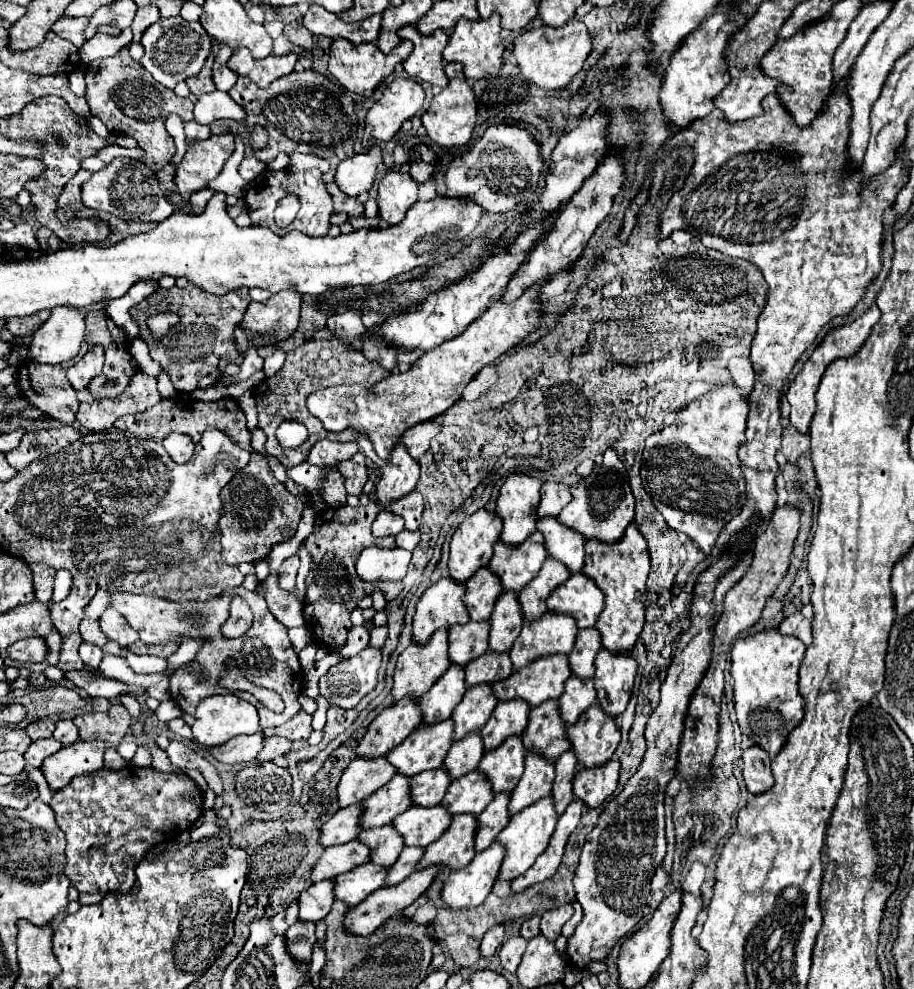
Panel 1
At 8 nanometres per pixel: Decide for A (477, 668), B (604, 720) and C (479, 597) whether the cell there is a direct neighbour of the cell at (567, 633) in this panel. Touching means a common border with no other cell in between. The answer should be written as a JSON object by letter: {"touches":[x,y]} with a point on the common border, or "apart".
{"A":{"touches":[510,660]},"B":"apart","C":"apart"}

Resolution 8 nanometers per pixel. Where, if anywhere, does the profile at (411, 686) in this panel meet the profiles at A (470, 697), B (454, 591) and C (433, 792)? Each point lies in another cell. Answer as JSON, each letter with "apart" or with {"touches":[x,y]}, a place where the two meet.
{"A":"apart","B":{"touches":[430,637]},"C":"apart"}

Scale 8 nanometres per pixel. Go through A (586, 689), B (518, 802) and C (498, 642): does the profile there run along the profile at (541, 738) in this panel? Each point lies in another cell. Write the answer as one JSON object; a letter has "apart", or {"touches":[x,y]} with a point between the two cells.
{"A":{"touches":[560,713]},"B":{"touches":[541,755]},"C":"apart"}

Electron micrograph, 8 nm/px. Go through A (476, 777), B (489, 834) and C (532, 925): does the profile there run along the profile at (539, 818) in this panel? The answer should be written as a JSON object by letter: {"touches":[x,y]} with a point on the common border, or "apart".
{"A":"apart","B":{"touches":[503,828]},"C":"apart"}

